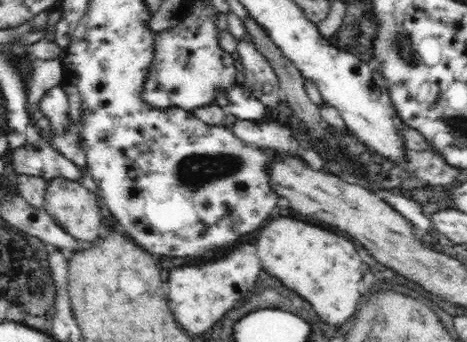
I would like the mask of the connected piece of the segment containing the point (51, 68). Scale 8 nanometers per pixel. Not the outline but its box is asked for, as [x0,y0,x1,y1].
[27,59,64,111]

